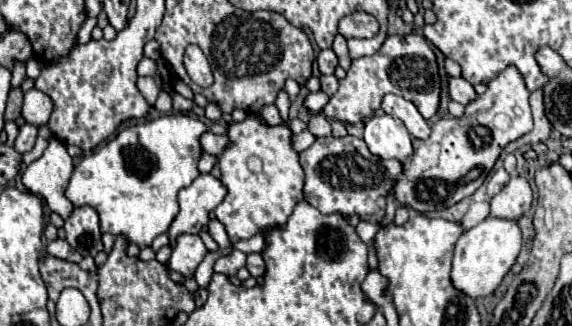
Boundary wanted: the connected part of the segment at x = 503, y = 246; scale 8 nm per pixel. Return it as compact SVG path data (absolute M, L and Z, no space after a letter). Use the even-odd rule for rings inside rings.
M486 217L482 223L466 231L456 243L456 251L452 259L452 273L450 273L450 281L454 289L458 289L460 293L472 299L492 295L494 289L502 283L504 275L514 265L520 253L520 247L522 247L522 233L516 221Z

